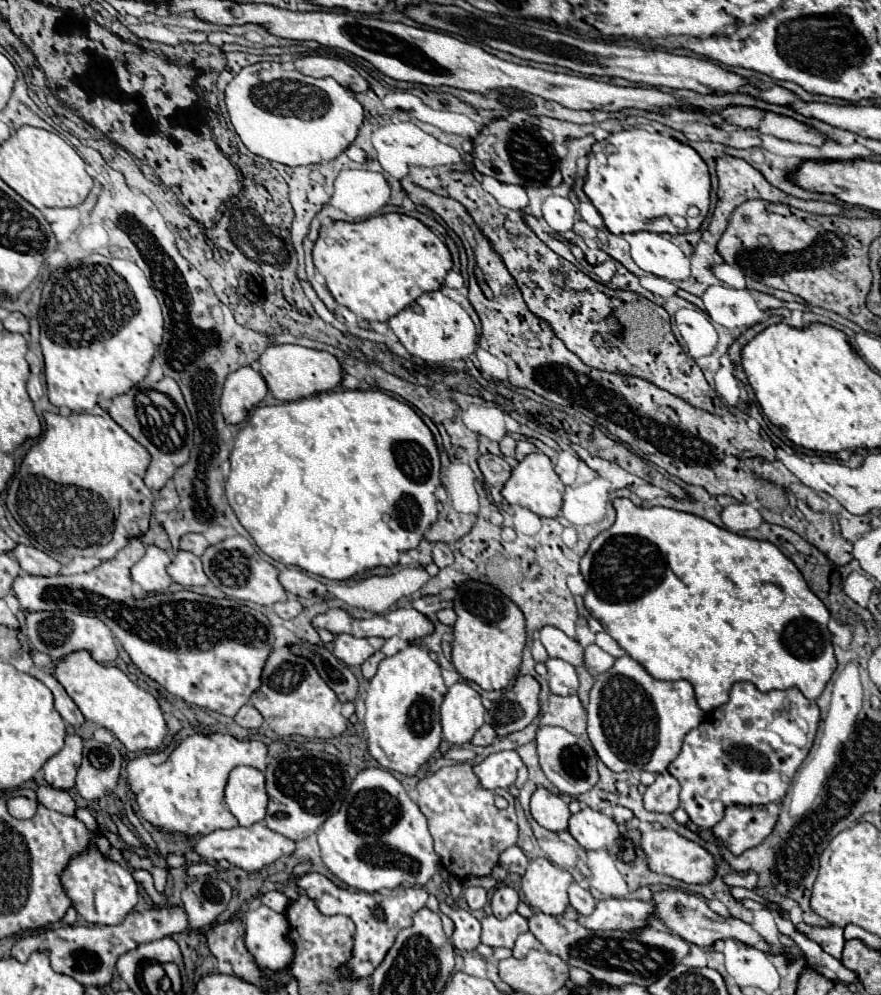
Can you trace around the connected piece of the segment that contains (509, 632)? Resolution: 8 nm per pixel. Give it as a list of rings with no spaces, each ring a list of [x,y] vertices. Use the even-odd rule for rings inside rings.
[[[477,580],[463,582],[457,588],[453,610],[457,612],[457,622],[453,626],[455,640],[451,644],[451,662],[455,670],[483,690],[503,690],[511,678],[517,676],[521,666],[521,654],[527,642],[523,612],[499,588]]]

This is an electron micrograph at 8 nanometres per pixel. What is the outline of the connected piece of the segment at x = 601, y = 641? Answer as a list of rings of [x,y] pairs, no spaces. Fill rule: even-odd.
[[[599,632],[597,634],[597,640],[595,640],[595,644],[599,646],[599,648],[603,648],[605,652],[609,652],[613,658],[619,658],[619,656],[623,656],[625,652],[619,648],[619,644],[607,634],[607,632]]]

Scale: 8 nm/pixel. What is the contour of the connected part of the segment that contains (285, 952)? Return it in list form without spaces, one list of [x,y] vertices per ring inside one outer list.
[[[259,906],[247,914],[245,922],[245,946],[263,970],[283,970],[293,960],[293,944],[287,938],[285,914],[273,912],[267,906]]]

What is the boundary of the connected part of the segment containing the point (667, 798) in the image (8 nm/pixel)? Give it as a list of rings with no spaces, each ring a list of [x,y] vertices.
[[[657,774],[657,780],[647,786],[643,794],[643,806],[649,812],[667,812],[671,814],[679,808],[679,782],[671,774]]]

